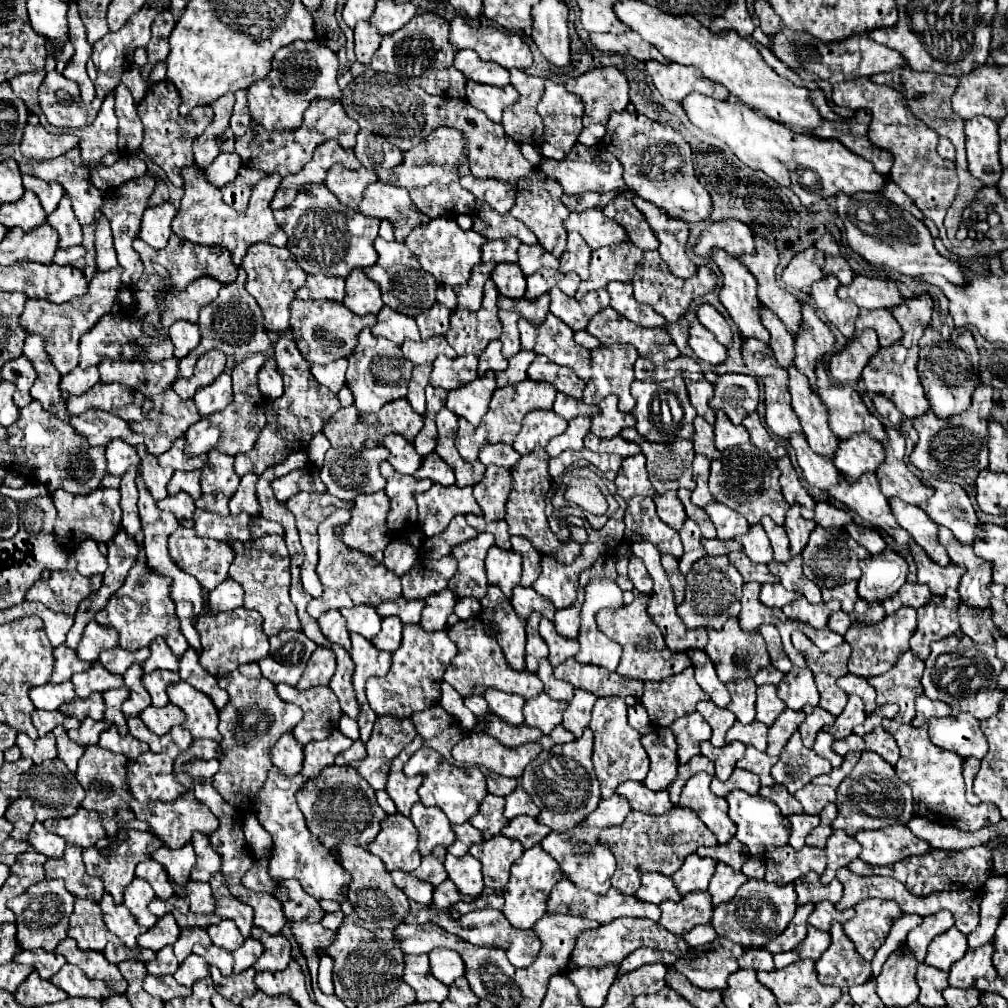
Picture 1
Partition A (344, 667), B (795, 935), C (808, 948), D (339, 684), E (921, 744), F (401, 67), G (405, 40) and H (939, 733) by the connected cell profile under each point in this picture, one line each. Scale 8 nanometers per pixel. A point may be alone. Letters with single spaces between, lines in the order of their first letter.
A D
B
C
E
F G
H

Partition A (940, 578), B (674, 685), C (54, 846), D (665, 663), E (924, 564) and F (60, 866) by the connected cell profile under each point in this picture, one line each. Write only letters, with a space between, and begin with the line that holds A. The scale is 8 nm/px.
A E
B
C
D
F

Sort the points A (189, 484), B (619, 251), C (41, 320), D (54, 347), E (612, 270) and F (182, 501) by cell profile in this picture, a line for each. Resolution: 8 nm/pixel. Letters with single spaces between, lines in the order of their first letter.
A
B E
C D
F

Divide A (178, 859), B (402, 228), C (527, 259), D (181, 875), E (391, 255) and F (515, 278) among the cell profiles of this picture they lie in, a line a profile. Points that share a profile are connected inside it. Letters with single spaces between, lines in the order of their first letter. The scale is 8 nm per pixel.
A D
B
C
E
F

